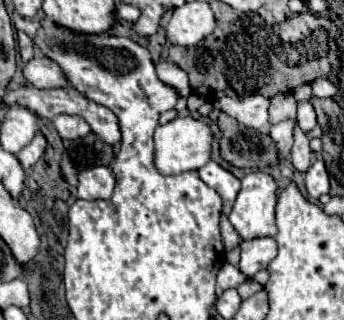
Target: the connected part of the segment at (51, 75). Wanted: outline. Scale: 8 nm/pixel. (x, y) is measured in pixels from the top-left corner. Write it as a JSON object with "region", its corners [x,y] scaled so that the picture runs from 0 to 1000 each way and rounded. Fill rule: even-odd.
{"region":[[[108,169],[73,200],[67,238],[102,275],[189,275],[201,263],[177,206],[125,169]]]}

